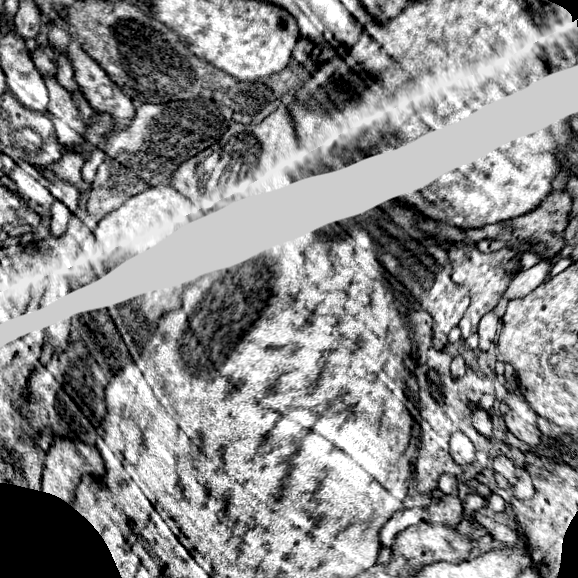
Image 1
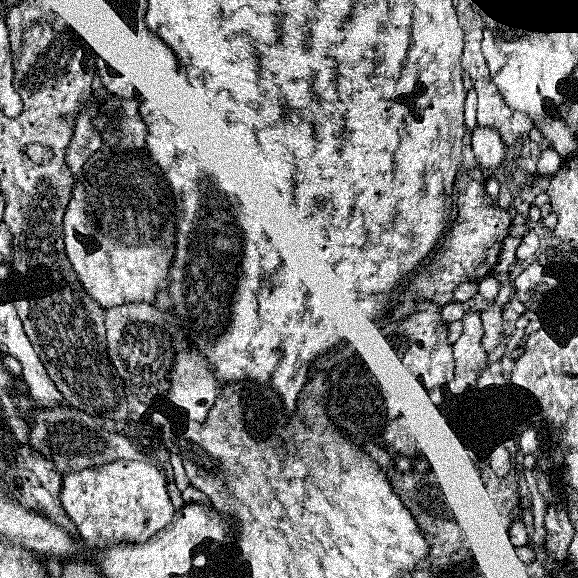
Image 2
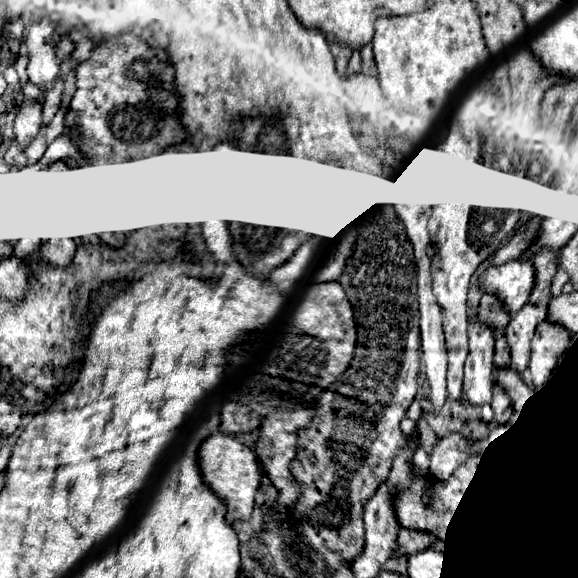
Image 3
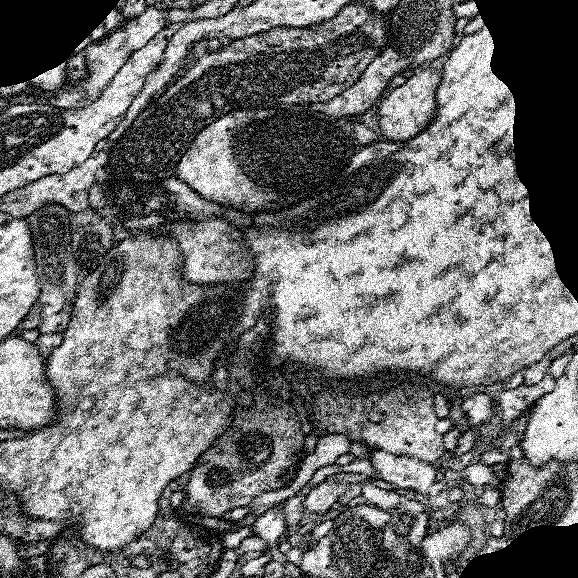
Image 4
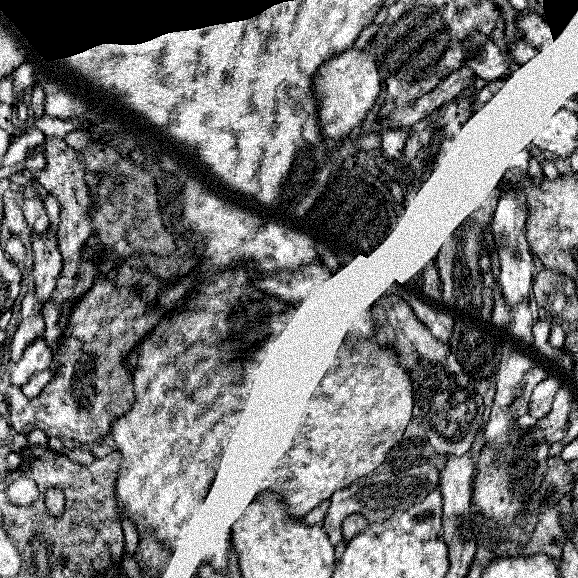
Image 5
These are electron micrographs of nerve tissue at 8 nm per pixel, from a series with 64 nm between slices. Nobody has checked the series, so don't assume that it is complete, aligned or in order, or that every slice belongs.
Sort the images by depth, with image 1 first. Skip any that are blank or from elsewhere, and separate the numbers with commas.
1, 2, 3, 4, 5

